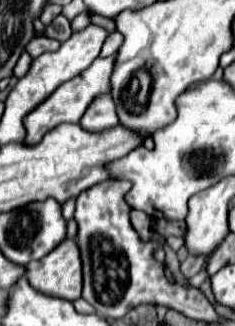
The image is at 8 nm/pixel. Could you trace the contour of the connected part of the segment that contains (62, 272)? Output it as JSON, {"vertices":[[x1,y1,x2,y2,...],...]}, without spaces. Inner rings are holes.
{"vertices":[[74,219,67,222,66,241,58,245,52,253,48,253,40,261,30,261,28,281,30,285,50,297,60,297,68,301,76,301,82,293,82,259,78,241,73,239,78,231]]}

